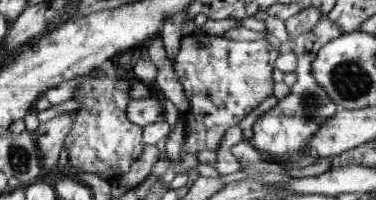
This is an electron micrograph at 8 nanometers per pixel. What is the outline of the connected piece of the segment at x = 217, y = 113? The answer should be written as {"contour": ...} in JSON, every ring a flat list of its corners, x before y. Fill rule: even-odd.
{"contour":[[198,33,196,35,185,35,182,37,182,39,180,40,180,49,179,49,179,52,177,53,177,55,175,55,175,57,173,57,171,59,172,61,172,65,173,65,173,68,174,68,174,71,177,73,177,76,178,76,178,79,179,81,181,81,181,84,184,88,184,93,185,93,185,96,187,96,187,100,189,100,189,110,188,112,184,115,185,116,185,130,184,132,186,133,185,134,185,153,183,152,183,150,181,150,181,158,183,158,183,156,186,154,186,153,192,153,194,155,197,156,197,153,201,150,203,150,204,148,208,148,209,150,214,150,217,152,217,149,218,147,220,146,221,144,221,141,223,139,223,135,225,132,227,132,227,130,229,130,229,128,233,128,233,126,237,126,239,124,239,122,241,122,241,120,243,120,243,118,245,118,245,116,247,114,249,114,250,112,253,112,253,110,255,110,255,108,257,108,257,106,259,106,259,104,261,104,261,102,263,102,263,100,265,100,265,98,269,98,269,96,272,96,273,95,273,86,275,86,275,82,273,81,273,70,275,70,275,64,276,64,276,60,277,60,277,57,278,57,278,54,280,53,279,49,276,49,274,48,271,43,269,43,269,41,266,41,265,39,262,39,262,40,228,40,228,39,225,39,225,37,220,37,218,35,209,35,209,34,206,34,206,33]]}

